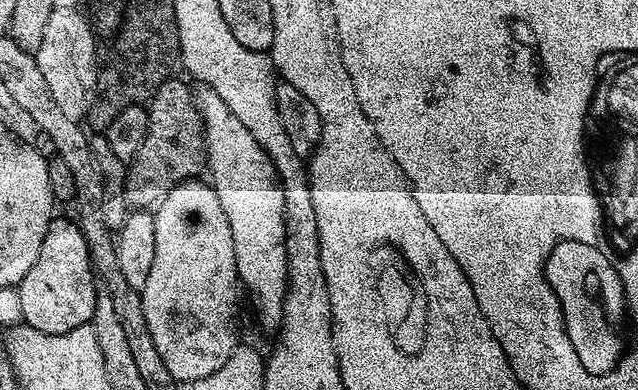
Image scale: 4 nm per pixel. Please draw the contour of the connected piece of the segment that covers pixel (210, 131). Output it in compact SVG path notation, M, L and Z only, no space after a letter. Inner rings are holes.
M209 86L197 89L196 99L202 112L202 125L206 127L206 168L208 183L216 190L216 198L220 198L220 206L224 206L224 215L228 217L228 226L232 230L232 250L236 250L236 270L241 287L250 291L254 304L258 307L258 316L262 324L270 330L282 325L282 307L288 287L288 254L286 253L286 231L284 230L284 194L274 192L274 188L282 188L278 179L278 171L274 168L272 158L252 138L252 134L240 123L240 118L224 106L224 98L216 94Z

